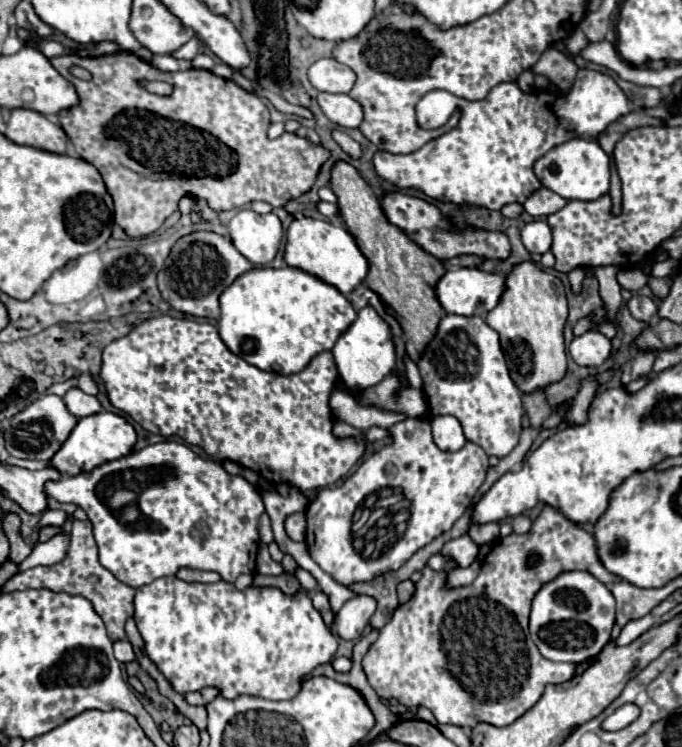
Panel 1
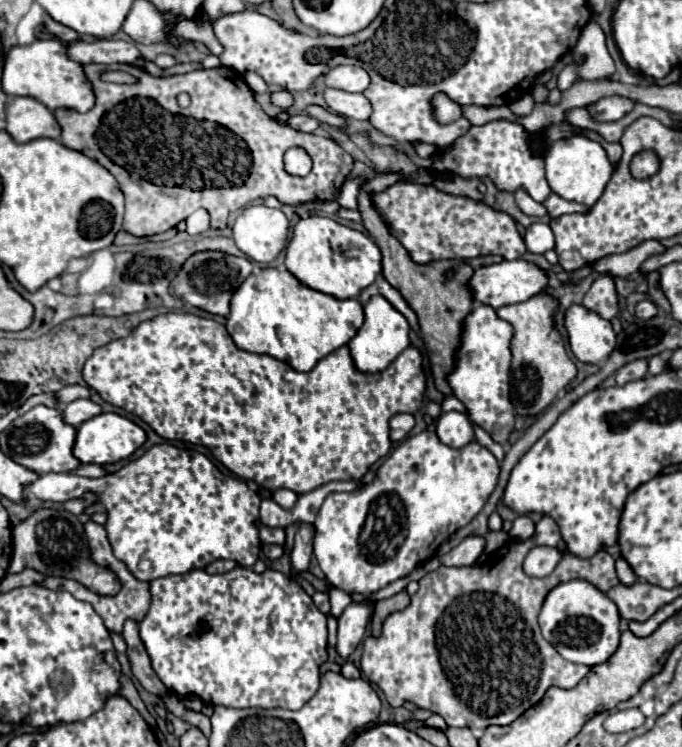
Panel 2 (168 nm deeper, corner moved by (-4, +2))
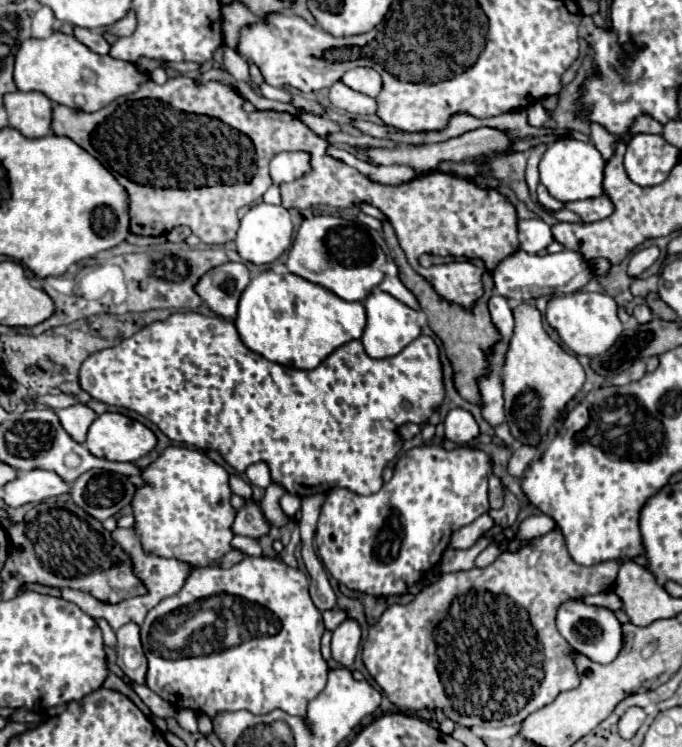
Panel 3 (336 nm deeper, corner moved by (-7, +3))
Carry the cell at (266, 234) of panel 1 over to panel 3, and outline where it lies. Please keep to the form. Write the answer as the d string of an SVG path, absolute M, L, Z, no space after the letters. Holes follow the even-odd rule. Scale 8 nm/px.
M260 202L252 206L244 218L240 220L240 230L236 234L236 250L238 254L252 262L252 264L270 264L282 256L284 250L292 246L292 234L294 234L294 224L290 220L290 214L284 206L274 206Z

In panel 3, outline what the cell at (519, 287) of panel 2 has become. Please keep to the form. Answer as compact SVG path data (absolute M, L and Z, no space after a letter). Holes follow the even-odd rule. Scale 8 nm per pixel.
M518 250L512 256L504 258L500 266L496 266L496 270L492 272L492 278L494 278L496 292L502 298L528 302L540 296L550 296L550 294L556 294L556 296L572 294L578 288L582 288L592 278L592 274L588 264L582 260L582 256L570 250L562 250L558 254L528 254L524 250Z

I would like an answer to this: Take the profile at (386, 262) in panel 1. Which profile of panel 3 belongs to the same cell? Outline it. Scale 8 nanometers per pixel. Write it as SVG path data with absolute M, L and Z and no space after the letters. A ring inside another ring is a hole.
M382 220L382 232L384 232L384 240L390 248L390 256L394 258L398 270L400 270L400 280L404 282L404 286L416 296L422 312L426 314L428 318L428 326L432 328L432 332L442 340L444 344L444 350L446 350L446 356L454 368L454 386L458 390L458 394L472 402L472 404L480 404L480 398L478 398L478 388L476 388L476 378L482 376L486 372L486 354L490 350L490 346L500 338L496 328L492 326L490 322L490 314L488 314L488 308L486 308L486 302L488 298L492 296L492 290L494 290L494 282L492 282L492 276L490 272L484 272L482 274L482 286L484 286L484 294L480 300L474 302L472 308L462 308L460 304L454 304L454 302L448 302L444 298L440 298L436 294L436 290L432 288L432 284L422 278L418 272L412 270L412 266L408 264L398 240L396 240L396 234L390 226L388 220Z

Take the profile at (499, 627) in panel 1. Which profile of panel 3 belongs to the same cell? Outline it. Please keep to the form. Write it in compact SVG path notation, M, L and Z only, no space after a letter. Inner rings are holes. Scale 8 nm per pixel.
M556 526L548 534L524 544L518 552L502 552L488 568L442 574L410 604L390 606L368 632L362 646L364 666L390 702L402 712L440 708L448 712L450 720L468 728L492 720L504 720L508 716L526 718L550 704L560 692L572 690L580 684L574 650L554 628L554 614L560 602L612 590L618 568L620 562L616 560L600 562L596 566L576 564L566 550L560 528Z

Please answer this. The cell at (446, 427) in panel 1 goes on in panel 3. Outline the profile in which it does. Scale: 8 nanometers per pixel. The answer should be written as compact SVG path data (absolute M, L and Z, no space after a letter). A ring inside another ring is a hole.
M454 408L444 420L444 436L456 444L468 444L478 436L478 424L468 410Z

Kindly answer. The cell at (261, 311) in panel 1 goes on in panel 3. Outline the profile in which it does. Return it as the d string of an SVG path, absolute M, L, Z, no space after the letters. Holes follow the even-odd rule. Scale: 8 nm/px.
M266 270L252 278L242 292L234 324L250 350L284 366L314 370L342 344L360 340L366 326L366 310L360 302L346 302L296 274Z

